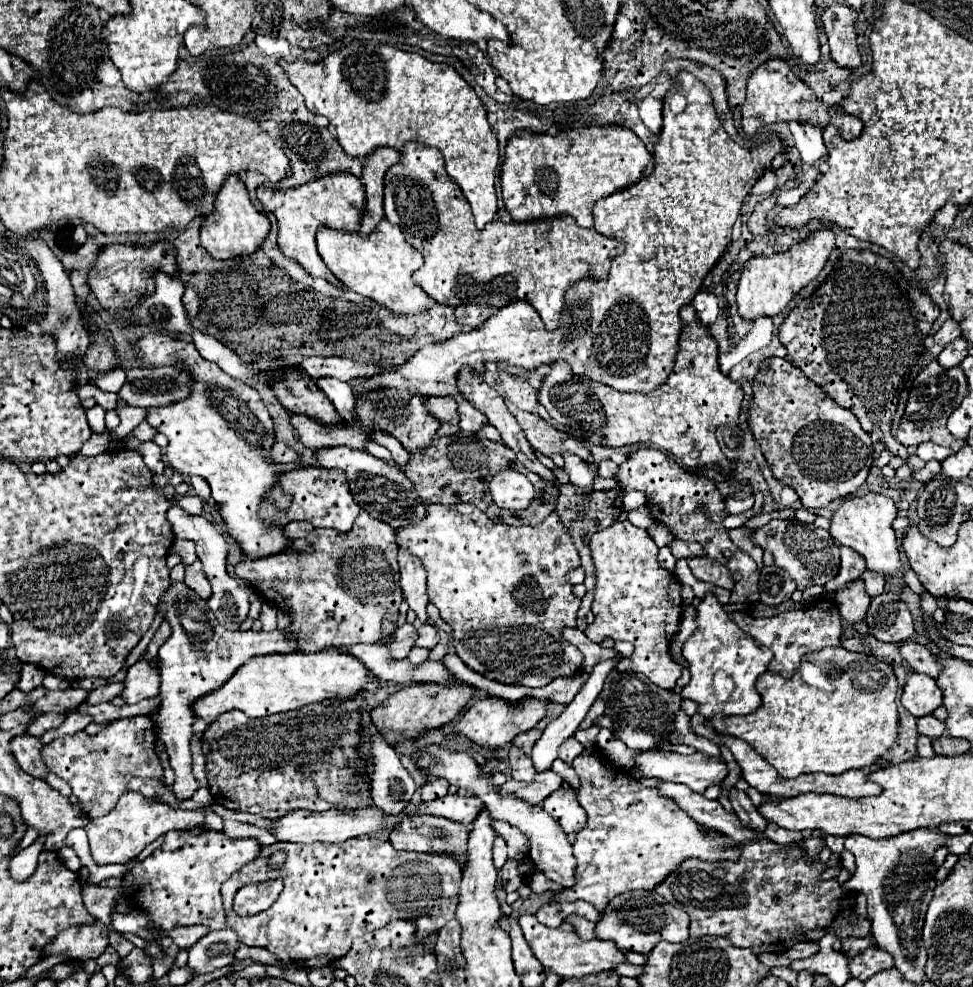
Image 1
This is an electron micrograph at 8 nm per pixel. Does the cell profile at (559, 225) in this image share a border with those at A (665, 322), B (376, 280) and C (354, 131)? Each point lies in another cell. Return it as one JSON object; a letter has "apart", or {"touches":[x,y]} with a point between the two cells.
{"A":{"touches":[560,315]},"B":{"touches":[417,251]},"C":{"touches":[452,180]}}

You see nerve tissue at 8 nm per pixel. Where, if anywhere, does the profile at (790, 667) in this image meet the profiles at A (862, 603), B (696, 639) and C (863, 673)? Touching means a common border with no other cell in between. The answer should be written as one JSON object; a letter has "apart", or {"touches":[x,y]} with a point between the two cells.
{"A":{"touches":[838,610]},"B":{"touches":[753,639]},"C":{"touches":[800,661]}}

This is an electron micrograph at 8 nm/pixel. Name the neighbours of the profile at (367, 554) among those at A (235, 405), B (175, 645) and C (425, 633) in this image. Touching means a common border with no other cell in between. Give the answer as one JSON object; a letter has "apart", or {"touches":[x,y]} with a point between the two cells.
{"A":{"touches":[263,556]},"B":{"touches":[294,639]},"C":"apart"}

